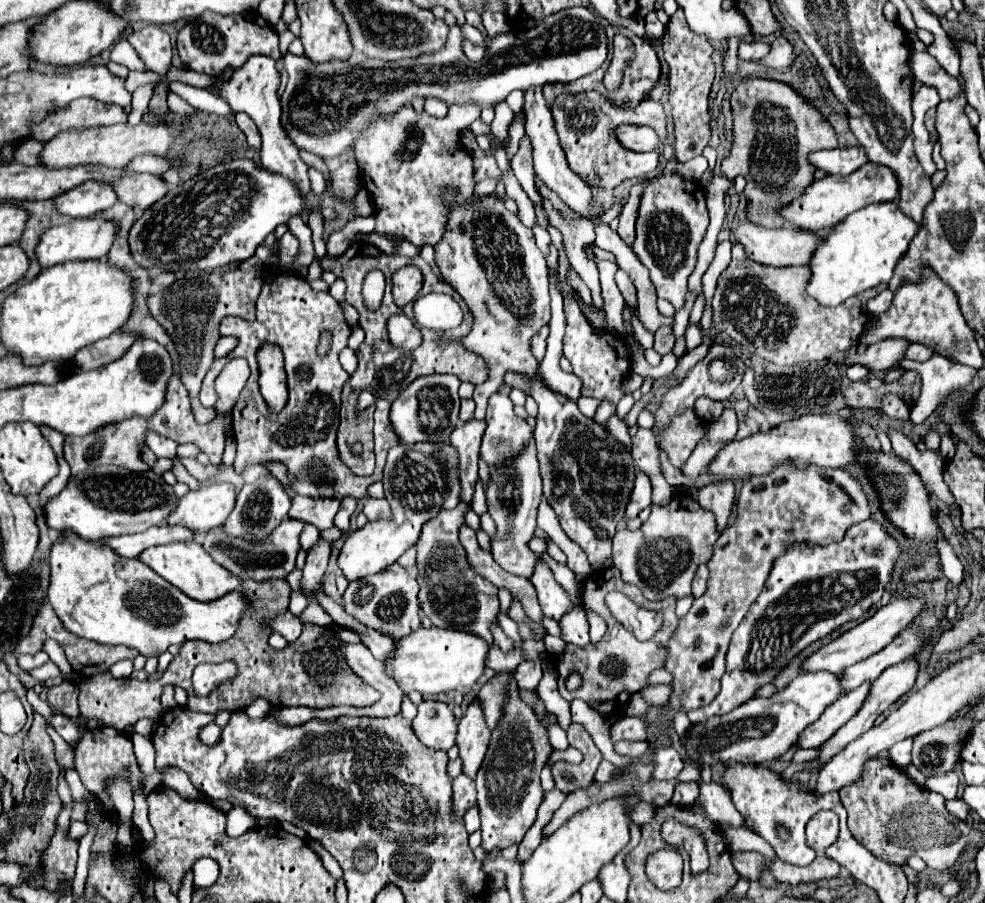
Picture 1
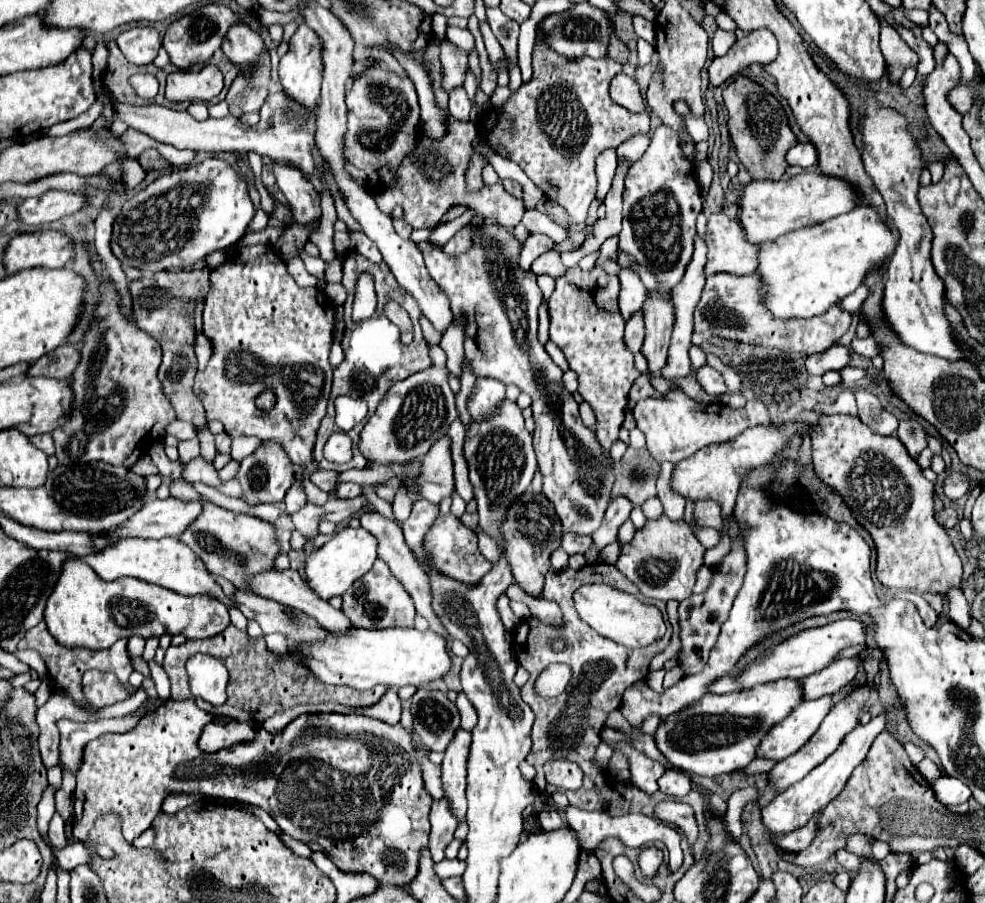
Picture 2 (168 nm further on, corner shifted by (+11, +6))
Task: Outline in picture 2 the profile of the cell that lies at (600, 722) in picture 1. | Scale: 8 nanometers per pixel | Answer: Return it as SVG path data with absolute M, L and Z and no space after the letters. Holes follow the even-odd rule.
M610 742L610 746L614 750L622 750L628 756L628 760L630 760L630 772L632 772L630 782L634 786L638 786L642 792L654 794L658 790L656 780L664 774L664 768L658 762L654 762L654 760L646 758L644 754L640 754L638 750L634 750L626 742L618 742L618 744L616 742Z

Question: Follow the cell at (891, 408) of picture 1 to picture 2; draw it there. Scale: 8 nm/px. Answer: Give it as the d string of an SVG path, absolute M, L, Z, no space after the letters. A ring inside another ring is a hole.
M914 420L902 422L902 424L898 426L896 436L898 436L900 442L906 446L906 450L910 452L912 458L918 458L920 452L928 446L928 440L926 440L928 436L926 436L924 428L918 426L918 422L914 422Z

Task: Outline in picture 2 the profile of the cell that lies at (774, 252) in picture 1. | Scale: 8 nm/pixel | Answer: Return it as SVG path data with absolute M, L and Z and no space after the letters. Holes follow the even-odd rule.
M712 214L706 224L708 262L704 274L712 276L728 272L734 276L752 274L758 266L758 246L746 242L738 220L730 220L726 214Z

